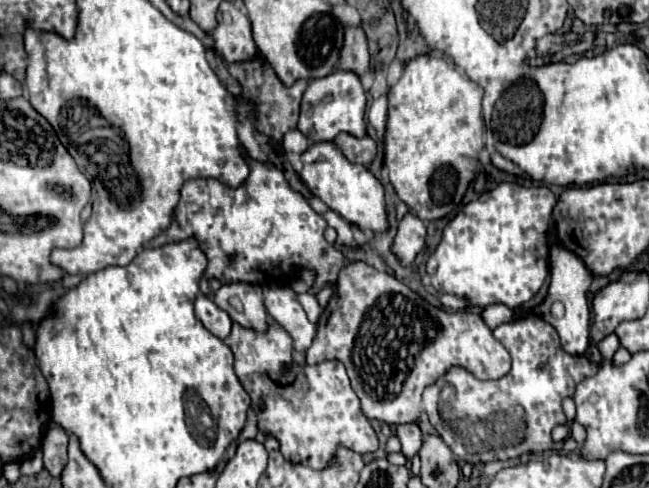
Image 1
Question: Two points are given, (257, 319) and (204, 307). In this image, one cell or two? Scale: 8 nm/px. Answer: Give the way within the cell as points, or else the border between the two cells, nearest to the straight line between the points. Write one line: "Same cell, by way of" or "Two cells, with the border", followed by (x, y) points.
Two cells, with the border (212, 297), (212, 300), (221, 309), (223, 309), (223, 311), (226, 311), (229, 314), (229, 317), (231, 317), (231, 319), (234, 322)

